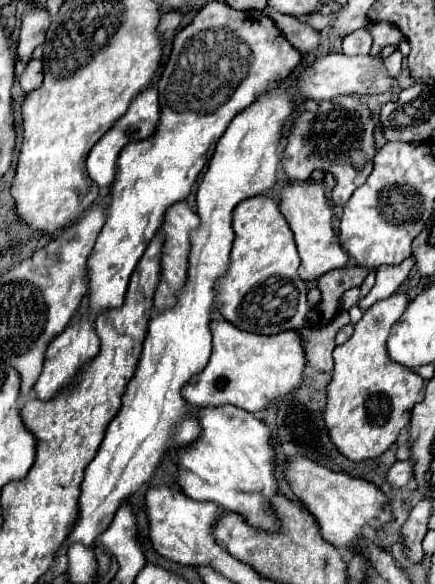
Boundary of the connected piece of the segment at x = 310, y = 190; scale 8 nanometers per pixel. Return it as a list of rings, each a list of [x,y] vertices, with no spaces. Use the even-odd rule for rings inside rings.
[[[295,181],[287,183],[281,191],[281,213],[285,215],[297,243],[297,251],[301,257],[301,267],[299,267],[299,277],[305,283],[319,281],[325,273],[333,269],[343,269],[349,263],[349,255],[339,243],[337,233],[333,231],[333,221],[331,221],[331,207],[327,201],[327,189],[325,183],[315,183],[315,181]]]

